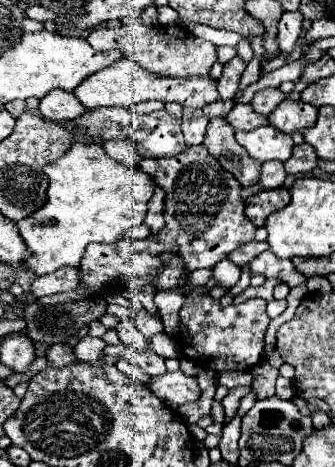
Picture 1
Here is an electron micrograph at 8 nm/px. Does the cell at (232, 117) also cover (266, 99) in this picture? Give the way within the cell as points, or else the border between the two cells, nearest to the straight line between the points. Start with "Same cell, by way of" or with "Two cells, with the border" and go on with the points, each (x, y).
Two cells, with the border (250, 104), (252, 106), (252, 109), (258, 115), (267, 117)

